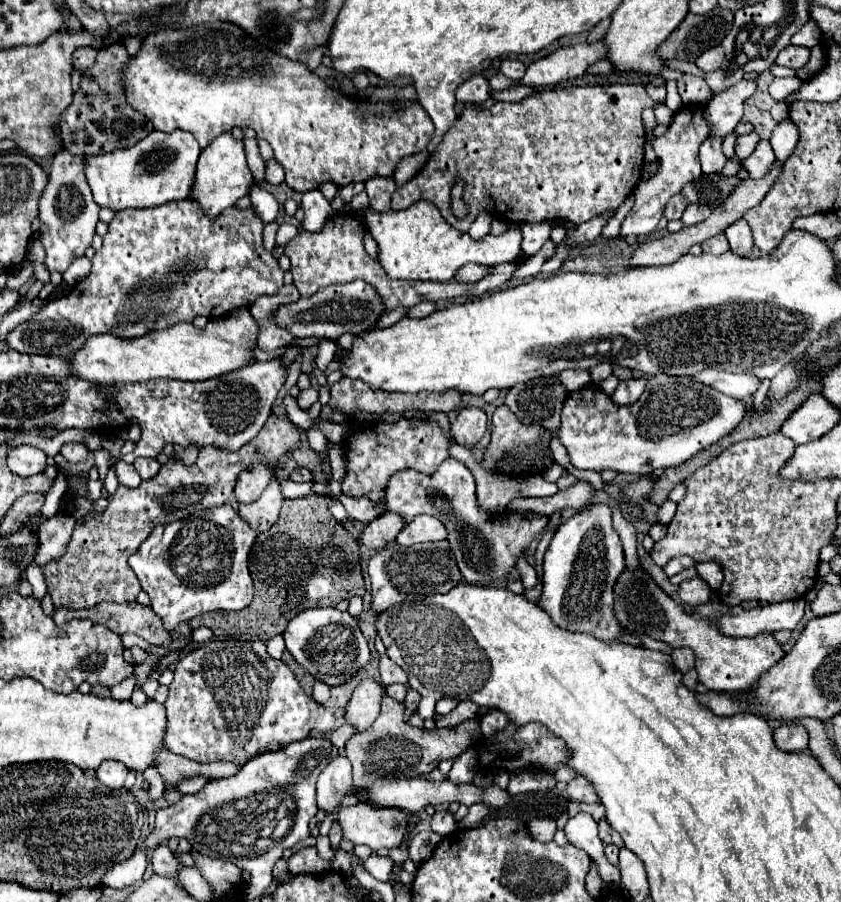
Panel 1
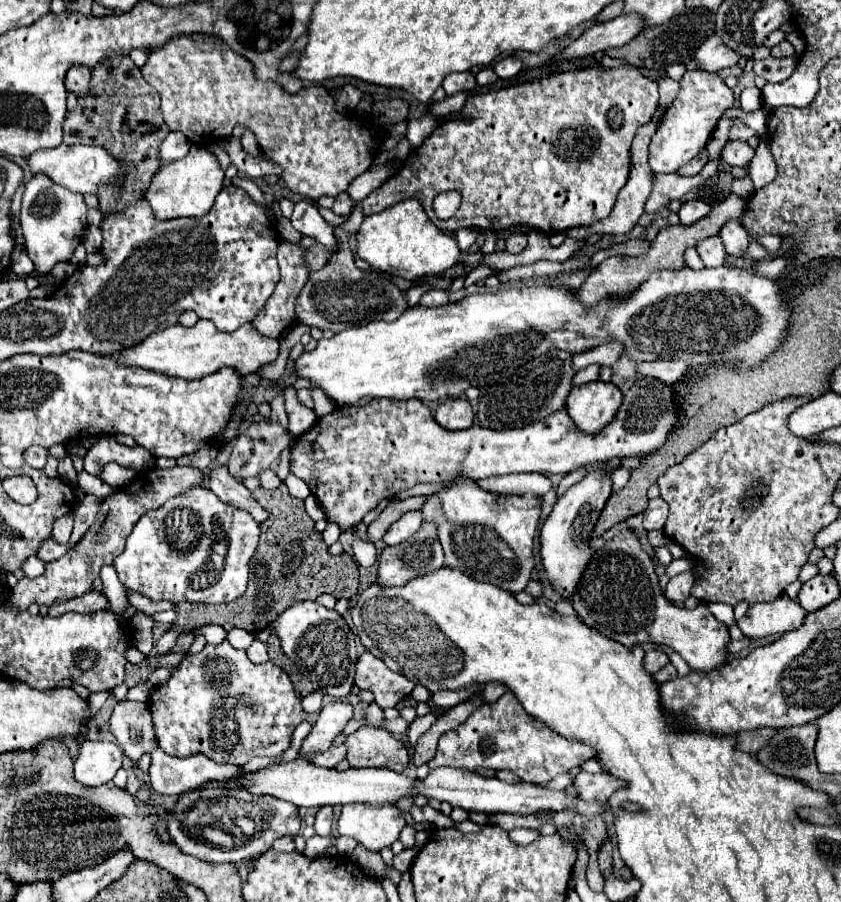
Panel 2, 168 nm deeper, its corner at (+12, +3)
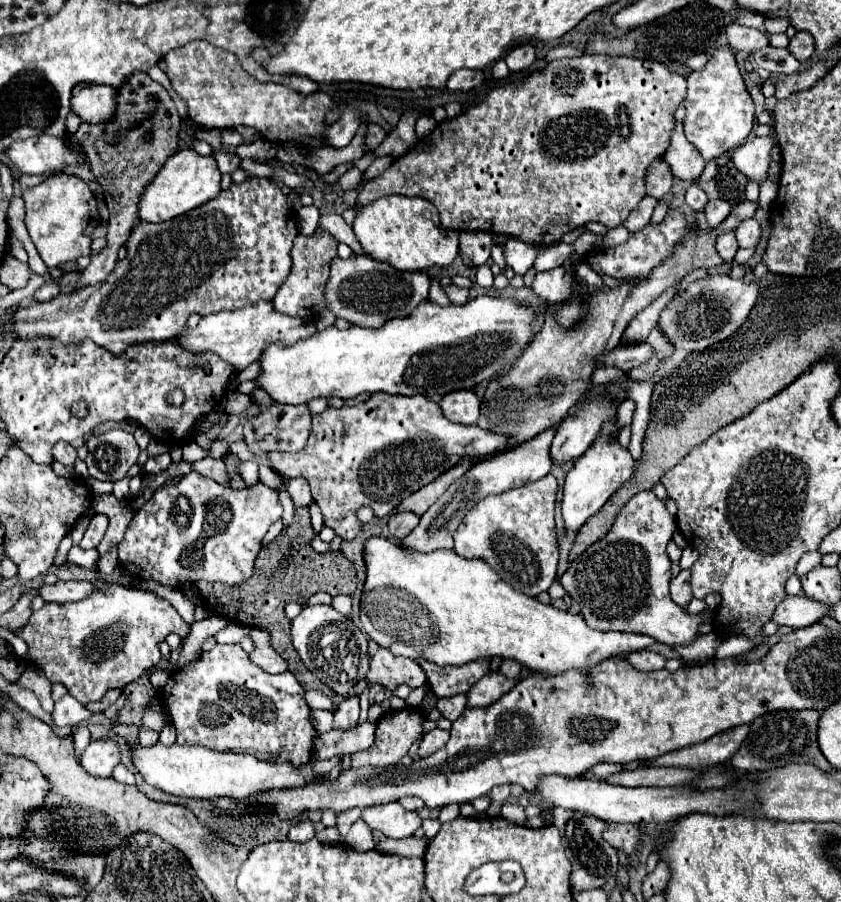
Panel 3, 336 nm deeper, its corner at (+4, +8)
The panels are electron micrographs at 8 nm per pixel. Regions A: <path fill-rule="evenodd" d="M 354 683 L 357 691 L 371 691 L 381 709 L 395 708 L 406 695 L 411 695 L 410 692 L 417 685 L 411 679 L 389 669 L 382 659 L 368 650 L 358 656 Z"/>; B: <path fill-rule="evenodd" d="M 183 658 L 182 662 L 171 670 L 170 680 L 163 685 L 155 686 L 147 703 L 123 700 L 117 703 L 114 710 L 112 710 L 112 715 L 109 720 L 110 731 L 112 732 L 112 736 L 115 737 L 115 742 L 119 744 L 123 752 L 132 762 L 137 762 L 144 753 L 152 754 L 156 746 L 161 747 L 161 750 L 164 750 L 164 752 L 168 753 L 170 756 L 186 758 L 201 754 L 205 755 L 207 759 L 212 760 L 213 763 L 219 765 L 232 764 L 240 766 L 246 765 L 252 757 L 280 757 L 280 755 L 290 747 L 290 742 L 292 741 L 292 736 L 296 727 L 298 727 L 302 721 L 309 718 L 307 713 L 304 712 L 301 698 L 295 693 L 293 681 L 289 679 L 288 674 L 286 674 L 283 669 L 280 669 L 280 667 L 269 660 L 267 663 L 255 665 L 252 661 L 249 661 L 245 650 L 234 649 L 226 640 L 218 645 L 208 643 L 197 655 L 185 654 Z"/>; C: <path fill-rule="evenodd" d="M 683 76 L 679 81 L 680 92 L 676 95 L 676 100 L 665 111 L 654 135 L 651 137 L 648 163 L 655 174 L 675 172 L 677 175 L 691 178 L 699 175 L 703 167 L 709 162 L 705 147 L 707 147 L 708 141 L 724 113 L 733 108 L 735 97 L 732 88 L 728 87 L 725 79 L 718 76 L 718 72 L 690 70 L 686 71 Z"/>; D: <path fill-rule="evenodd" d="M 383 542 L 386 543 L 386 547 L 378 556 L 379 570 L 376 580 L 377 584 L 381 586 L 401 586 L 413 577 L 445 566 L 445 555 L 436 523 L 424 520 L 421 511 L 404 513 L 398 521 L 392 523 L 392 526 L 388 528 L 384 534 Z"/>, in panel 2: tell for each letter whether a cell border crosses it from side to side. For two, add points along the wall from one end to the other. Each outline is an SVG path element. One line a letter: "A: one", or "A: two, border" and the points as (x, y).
A: one
B: two, border (147, 703), (152, 724), (157, 745)
C: two, border (704, 150), (689, 160), (674, 171)
D: two, border (424, 520), (404, 542), (386, 546)

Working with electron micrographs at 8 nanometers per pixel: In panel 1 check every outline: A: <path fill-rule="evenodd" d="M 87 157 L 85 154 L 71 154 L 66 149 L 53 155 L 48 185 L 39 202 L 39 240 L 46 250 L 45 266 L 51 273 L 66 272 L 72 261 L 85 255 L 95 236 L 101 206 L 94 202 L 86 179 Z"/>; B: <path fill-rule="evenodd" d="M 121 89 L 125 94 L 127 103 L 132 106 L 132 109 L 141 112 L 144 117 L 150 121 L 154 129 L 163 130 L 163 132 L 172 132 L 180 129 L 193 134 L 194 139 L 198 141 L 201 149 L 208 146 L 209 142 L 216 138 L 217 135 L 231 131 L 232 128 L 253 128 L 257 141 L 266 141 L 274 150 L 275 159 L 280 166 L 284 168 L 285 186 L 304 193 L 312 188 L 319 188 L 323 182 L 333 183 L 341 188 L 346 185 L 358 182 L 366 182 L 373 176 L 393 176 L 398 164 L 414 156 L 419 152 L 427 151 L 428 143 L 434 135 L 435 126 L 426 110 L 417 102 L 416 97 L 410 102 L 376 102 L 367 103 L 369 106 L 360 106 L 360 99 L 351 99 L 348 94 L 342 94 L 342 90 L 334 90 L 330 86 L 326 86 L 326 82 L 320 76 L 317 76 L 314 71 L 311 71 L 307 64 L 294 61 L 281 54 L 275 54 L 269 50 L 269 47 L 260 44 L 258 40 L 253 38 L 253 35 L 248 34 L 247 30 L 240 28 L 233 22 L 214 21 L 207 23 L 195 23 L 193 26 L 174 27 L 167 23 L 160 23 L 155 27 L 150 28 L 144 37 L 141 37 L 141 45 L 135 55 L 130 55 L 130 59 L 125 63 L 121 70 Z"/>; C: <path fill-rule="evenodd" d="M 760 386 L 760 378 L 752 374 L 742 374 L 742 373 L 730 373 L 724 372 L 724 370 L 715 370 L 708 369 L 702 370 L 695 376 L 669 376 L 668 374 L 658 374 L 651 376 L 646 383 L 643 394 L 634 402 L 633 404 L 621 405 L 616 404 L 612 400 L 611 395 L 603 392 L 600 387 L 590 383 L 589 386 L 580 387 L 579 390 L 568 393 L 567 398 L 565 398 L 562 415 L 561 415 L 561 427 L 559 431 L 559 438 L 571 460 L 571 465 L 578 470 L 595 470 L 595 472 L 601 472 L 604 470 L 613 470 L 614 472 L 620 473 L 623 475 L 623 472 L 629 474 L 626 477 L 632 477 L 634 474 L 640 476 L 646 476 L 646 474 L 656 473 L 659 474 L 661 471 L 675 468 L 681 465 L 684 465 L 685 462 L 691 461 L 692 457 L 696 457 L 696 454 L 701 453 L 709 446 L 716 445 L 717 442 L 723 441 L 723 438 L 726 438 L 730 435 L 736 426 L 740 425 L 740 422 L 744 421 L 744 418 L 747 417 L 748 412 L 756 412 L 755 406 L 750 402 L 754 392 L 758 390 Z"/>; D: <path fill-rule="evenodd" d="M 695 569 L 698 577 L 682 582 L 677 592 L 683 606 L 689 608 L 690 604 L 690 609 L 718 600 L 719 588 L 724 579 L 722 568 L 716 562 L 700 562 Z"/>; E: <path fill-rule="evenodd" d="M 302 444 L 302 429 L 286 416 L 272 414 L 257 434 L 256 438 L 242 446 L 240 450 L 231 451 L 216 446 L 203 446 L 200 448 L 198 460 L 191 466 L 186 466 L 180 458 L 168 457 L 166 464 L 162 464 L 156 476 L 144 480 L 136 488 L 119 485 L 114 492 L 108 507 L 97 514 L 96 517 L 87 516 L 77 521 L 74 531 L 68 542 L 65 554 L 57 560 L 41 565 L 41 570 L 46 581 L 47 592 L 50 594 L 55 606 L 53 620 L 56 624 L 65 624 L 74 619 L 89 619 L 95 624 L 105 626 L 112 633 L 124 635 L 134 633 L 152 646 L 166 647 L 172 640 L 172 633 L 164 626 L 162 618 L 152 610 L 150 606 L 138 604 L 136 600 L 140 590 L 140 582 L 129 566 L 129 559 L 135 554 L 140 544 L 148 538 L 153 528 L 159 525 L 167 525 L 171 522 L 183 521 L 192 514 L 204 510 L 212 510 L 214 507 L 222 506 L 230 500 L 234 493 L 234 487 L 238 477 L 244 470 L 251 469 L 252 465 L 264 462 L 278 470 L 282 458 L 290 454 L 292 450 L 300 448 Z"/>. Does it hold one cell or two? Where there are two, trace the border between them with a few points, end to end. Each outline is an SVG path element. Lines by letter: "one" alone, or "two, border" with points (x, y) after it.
A: one
B: one
C: two, border (693, 377), (718, 389), (722, 393), (749, 400)
D: two, border (698, 577), (701, 577), (709, 585), (711, 600)
E: two, border (134, 601), (101, 601), (91, 607), (81, 609), (65, 606), (55, 607)

